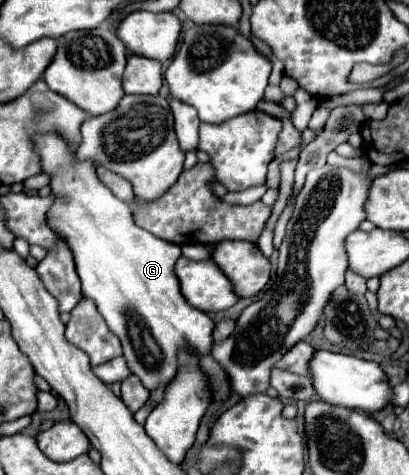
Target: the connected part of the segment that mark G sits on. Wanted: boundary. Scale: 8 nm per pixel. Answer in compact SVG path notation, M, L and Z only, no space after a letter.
M35 133L31 141L41 159L41 171L49 175L53 193L47 225L63 237L71 249L83 295L95 301L109 329L121 339L123 357L133 375L137 375L149 391L157 385L167 385L177 371L177 349L183 345L195 349L215 389L211 411L203 417L203 421L209 421L211 413L229 397L227 377L223 377L223 369L207 357L207 349L211 349L213 343L213 321L203 311L187 305L179 293L173 265L181 255L181 247L135 225L131 207L119 201L111 189L99 181L93 161L77 159L63 137L57 133Z

